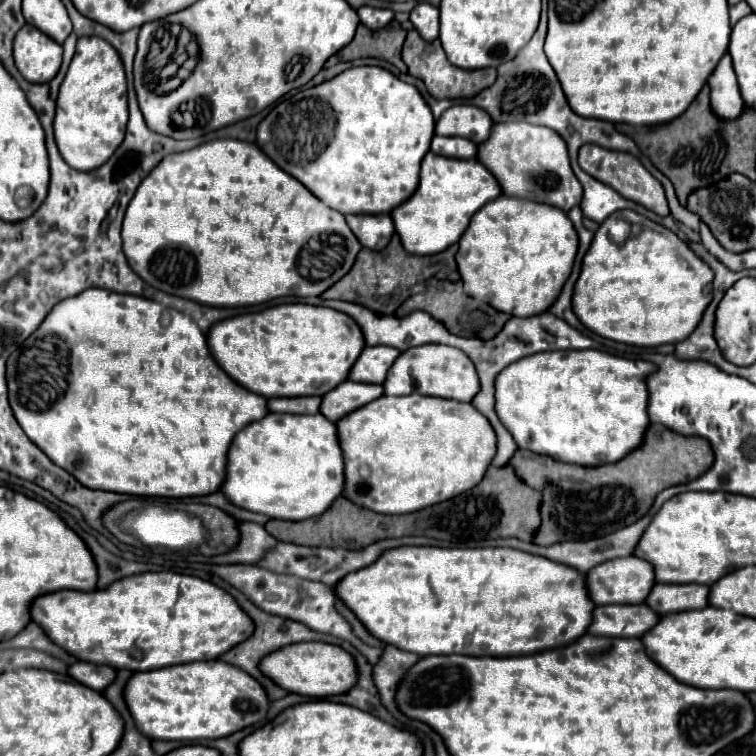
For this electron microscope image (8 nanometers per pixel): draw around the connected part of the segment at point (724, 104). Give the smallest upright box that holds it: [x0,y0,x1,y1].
[709,54,743,120]

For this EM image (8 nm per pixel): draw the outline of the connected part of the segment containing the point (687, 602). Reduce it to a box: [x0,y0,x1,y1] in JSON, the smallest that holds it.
[645,584,709,616]

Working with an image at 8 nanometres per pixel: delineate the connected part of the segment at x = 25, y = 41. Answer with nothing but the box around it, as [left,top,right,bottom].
[13,24,61,82]

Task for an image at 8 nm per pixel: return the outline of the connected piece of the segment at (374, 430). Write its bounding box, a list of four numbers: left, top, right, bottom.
[335,394,497,514]

